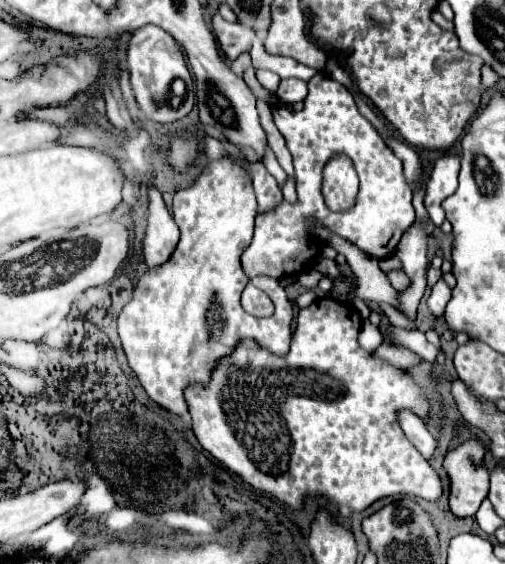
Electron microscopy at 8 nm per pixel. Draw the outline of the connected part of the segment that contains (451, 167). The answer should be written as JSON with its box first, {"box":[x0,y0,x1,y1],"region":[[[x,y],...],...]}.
{"box":[424,155,460,227],"region":[[[444,155],[436,161],[430,183],[426,185],[426,197],[424,197],[424,207],[428,211],[428,217],[436,227],[444,223],[444,209],[442,201],[452,195],[458,187],[458,173],[460,173],[460,159],[456,155]]]}

